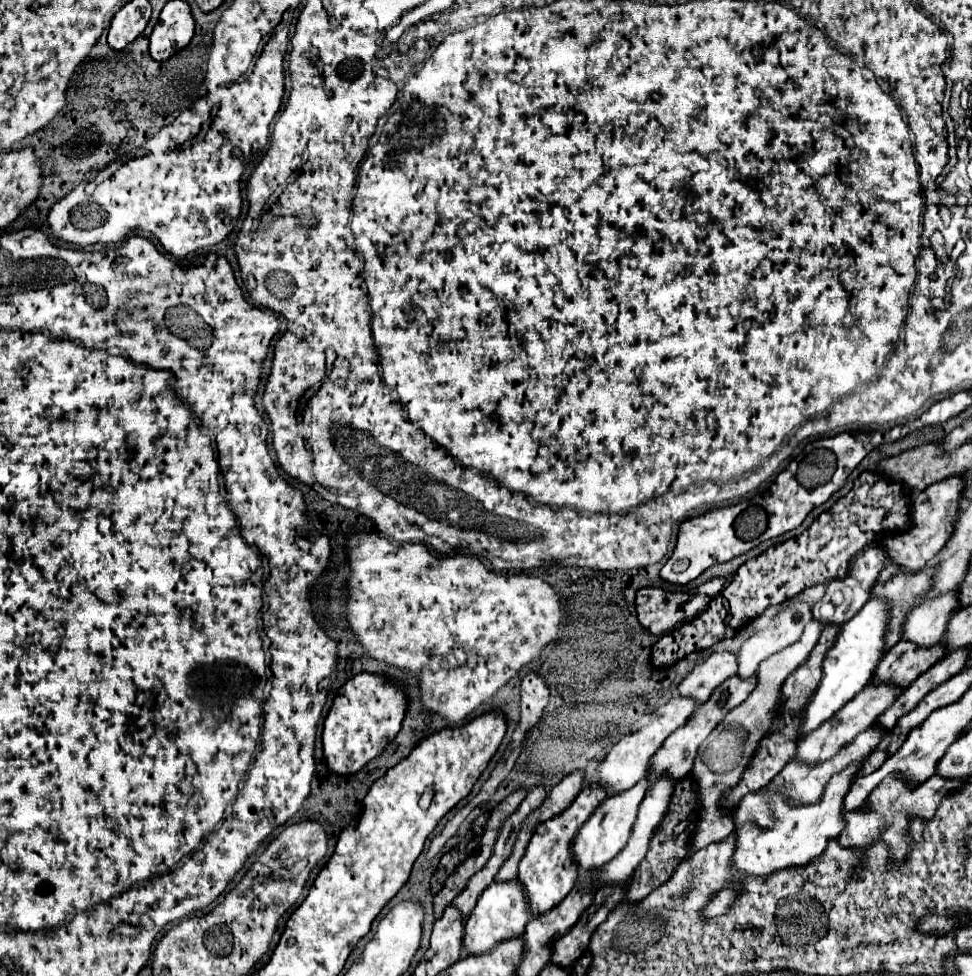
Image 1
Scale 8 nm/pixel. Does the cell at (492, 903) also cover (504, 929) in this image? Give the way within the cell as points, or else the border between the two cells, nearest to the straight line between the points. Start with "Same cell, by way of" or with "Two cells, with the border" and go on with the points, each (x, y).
Same cell, by way of (497, 916)

